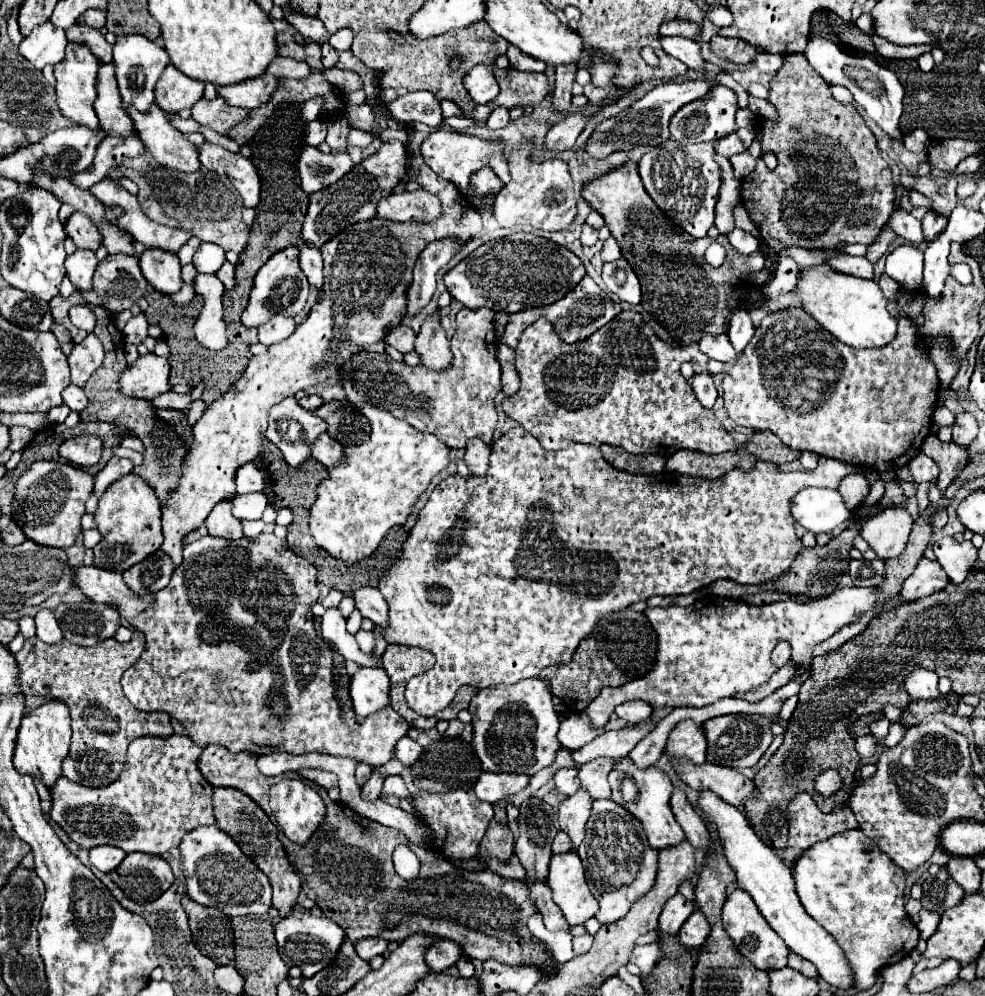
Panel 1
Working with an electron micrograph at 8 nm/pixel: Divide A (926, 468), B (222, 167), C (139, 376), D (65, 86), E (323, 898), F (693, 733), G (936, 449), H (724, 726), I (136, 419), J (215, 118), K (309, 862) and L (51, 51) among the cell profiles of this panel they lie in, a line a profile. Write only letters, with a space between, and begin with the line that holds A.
A
B
C
D
E K
F
G
H
I
J
L

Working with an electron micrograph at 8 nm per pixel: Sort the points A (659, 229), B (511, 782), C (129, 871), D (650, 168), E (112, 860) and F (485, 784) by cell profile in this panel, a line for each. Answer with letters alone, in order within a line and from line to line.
A
B F
C
D
E

